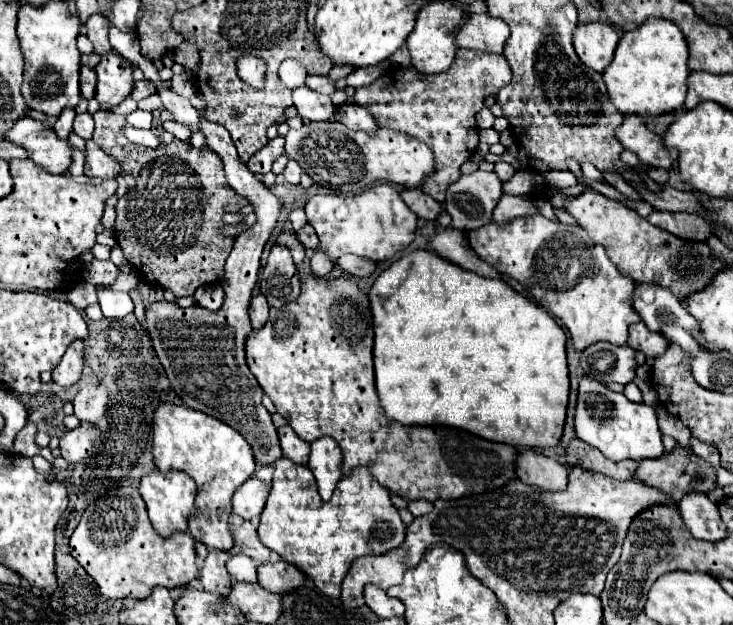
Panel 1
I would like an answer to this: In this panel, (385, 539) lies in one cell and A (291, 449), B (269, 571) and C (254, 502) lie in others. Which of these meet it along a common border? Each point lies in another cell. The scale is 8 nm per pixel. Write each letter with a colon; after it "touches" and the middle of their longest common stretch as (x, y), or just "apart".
A: touches (294, 461)
B: touches (295, 567)
C: touches (265, 502)

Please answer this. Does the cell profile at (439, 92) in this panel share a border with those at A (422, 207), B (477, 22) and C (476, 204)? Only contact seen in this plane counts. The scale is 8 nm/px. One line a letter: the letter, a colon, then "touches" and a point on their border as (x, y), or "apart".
A: touches (429, 196)
B: touches (480, 50)
C: touches (450, 186)

